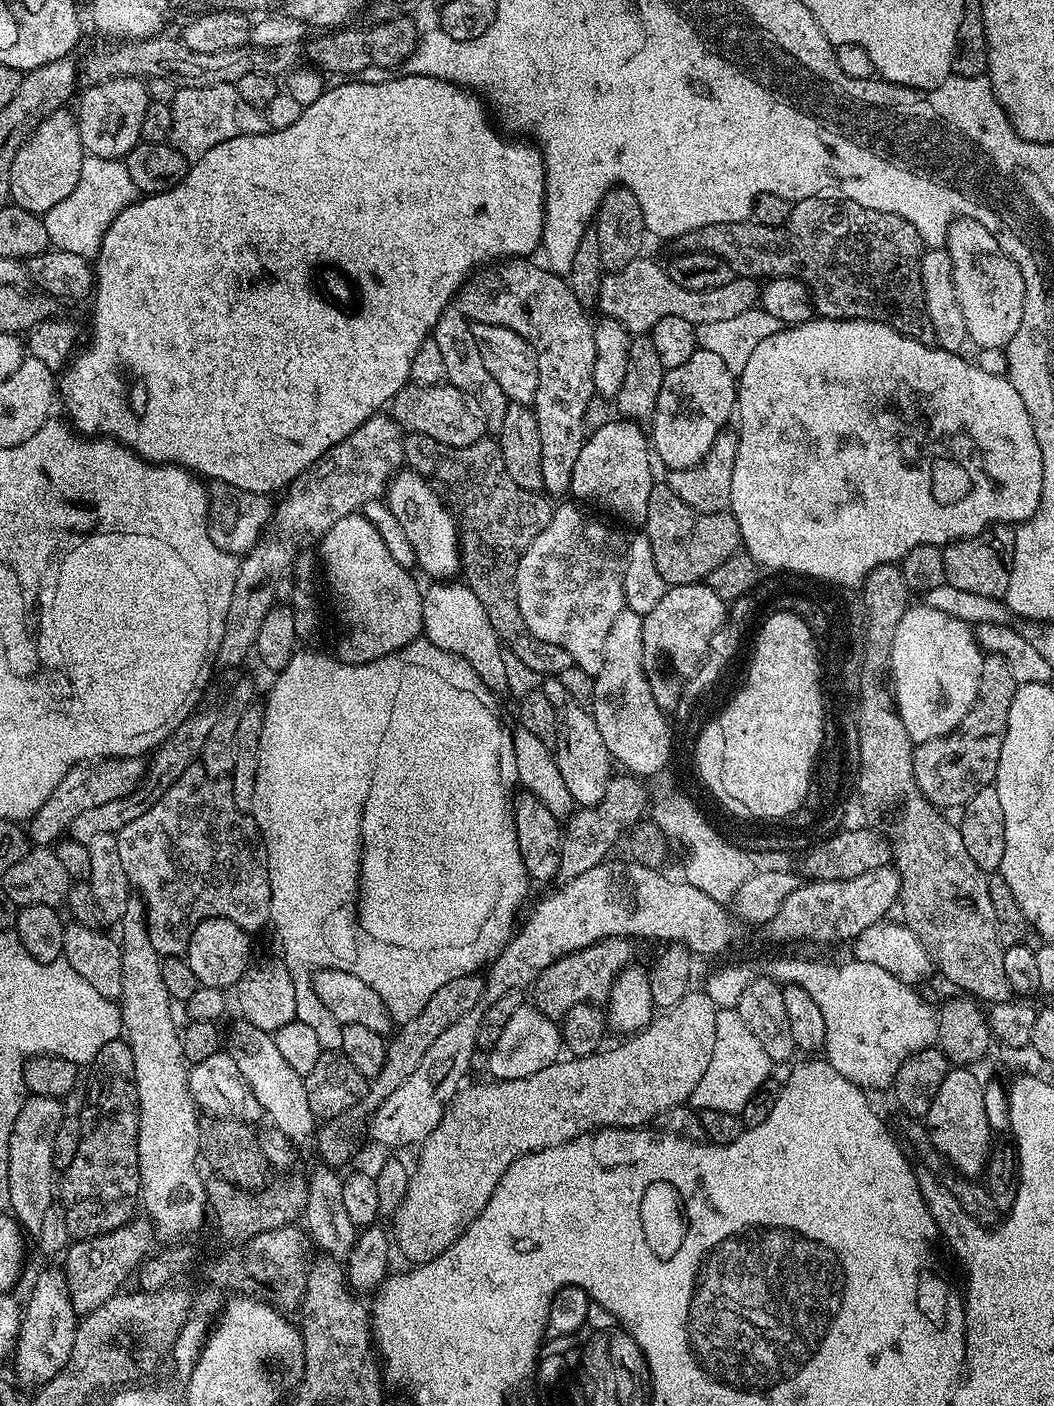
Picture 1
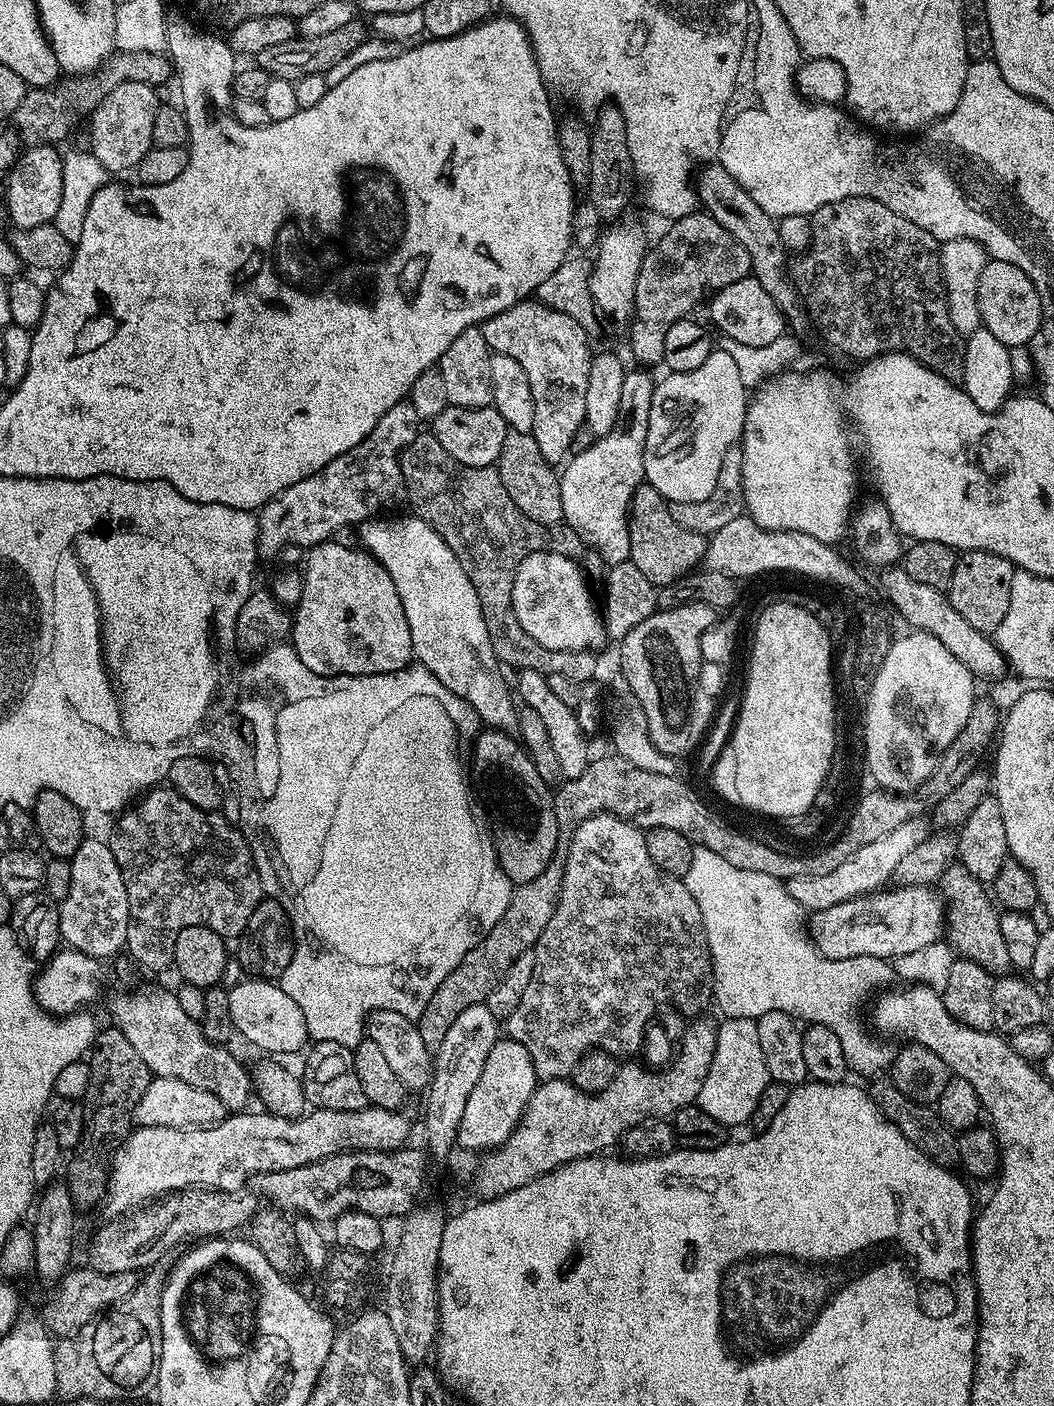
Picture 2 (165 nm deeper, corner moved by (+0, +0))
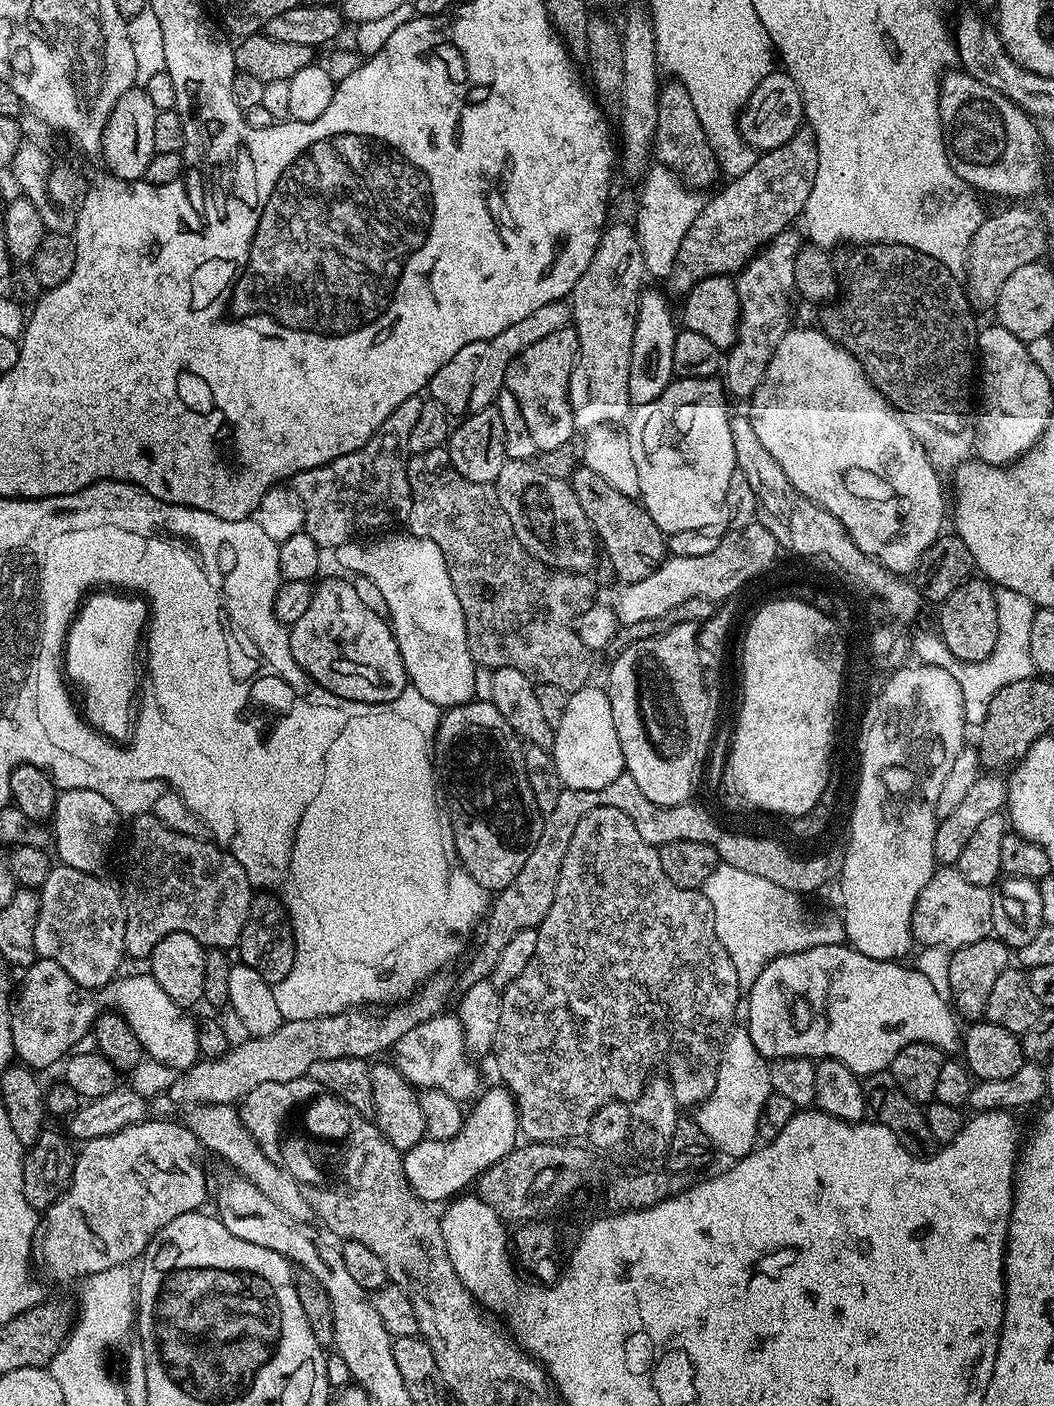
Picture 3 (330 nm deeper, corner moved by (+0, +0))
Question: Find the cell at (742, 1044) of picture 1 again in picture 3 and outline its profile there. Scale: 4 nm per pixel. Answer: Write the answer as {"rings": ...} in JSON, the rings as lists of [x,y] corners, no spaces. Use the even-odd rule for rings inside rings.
{"rings":[[[733,1030],[729,1034],[722,1050],[714,1090],[710,1090],[708,1097],[698,1105],[695,1109],[696,1113],[694,1112],[697,1126],[702,1130],[702,1134],[706,1134],[706,1138],[717,1153],[725,1152],[726,1155],[732,1156],[731,1158],[739,1158],[748,1156],[753,1148],[757,1147],[758,1114],[762,1114],[762,1106],[769,1094],[773,1092],[768,1073],[769,1067],[769,1061],[765,1060],[762,1054],[758,1054],[754,1042],[750,1042],[750,1034],[747,1030]]]}

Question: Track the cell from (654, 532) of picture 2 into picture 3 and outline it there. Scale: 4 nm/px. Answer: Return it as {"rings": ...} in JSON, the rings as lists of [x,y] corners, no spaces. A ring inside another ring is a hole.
{"rings":[[[577,467],[570,479],[574,494],[578,494],[586,518],[592,523],[592,531],[602,545],[606,563],[611,566],[615,579],[621,585],[636,583],[658,570],[666,559],[666,536],[650,518],[643,504],[633,497],[623,496],[610,482],[598,478],[590,469]]]}

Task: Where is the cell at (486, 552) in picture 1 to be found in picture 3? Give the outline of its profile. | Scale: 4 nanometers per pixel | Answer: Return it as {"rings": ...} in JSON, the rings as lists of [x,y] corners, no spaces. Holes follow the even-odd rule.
{"rings":[[[447,447],[409,455],[406,463],[412,491],[412,509],[406,521],[407,527],[412,534],[429,539],[441,548],[446,566],[450,570],[450,582],[454,582],[454,594],[458,594],[458,602],[462,602],[468,645],[476,665],[493,670],[522,670],[522,674],[526,674],[536,684],[562,686],[566,693],[576,692],[587,685],[593,679],[594,656],[578,636],[572,636],[572,640],[556,640],[556,628],[528,628],[528,624],[524,624],[524,620],[520,620],[520,616],[512,612],[512,572],[520,576],[527,550],[516,548],[518,538],[514,534],[514,526],[510,526],[510,518],[506,515],[506,510],[502,510],[502,502],[498,502],[495,487],[462,478],[462,474],[458,474],[458,470],[454,470],[450,462]]]}

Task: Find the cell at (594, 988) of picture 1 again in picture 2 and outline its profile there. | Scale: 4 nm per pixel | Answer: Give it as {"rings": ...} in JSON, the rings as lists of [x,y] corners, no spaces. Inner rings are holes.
{"rings":[[[599,812],[596,816],[588,816],[586,822],[582,822],[582,826],[578,826],[578,830],[574,830],[572,835],[572,841],[568,843],[568,853],[564,859],[564,877],[562,878],[562,890],[560,891],[560,897],[556,903],[556,909],[554,914],[550,914],[550,922],[546,922],[546,930],[542,930],[542,934],[538,938],[536,947],[534,949],[534,974],[530,974],[530,983],[526,986],[526,991],[522,994],[522,1002],[518,1002],[517,1008],[514,1010],[514,1014],[510,1014],[510,1018],[506,1022],[506,1036],[507,1039],[514,1042],[520,1042],[522,1046],[526,1046],[526,1050],[530,1052],[530,1058],[534,1062],[534,1070],[537,1077],[541,1081],[546,1080],[562,1080],[571,1077],[572,1071],[578,1066],[578,1062],[586,1053],[595,1052],[597,1050],[601,1052],[609,1052],[610,1055],[617,1058],[632,1058],[632,1056],[641,1051],[644,1042],[644,1032],[648,1026],[653,1023],[654,1017],[652,1015],[656,1012],[656,1007],[659,1006],[663,1000],[669,1000],[669,1005],[674,1006],[675,1011],[679,1012],[681,1016],[685,1018],[696,1018],[701,1015],[700,1012],[707,1004],[710,1004],[712,1000],[712,955],[708,949],[708,939],[704,933],[704,923],[702,922],[702,910],[698,910],[698,902],[694,902],[694,897],[690,895],[690,890],[686,890],[683,879],[679,876],[671,876],[666,874],[662,870],[658,870],[658,866],[654,866],[654,862],[650,862],[650,853],[646,850],[646,842],[644,841],[644,832],[641,831],[631,821],[626,820],[620,816],[614,816],[611,812]]]}

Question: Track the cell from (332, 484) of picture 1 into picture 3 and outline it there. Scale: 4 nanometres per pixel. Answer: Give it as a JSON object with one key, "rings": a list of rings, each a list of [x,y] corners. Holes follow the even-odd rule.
{"rings":[[[411,396],[406,398],[406,402],[402,402],[402,406],[398,406],[398,410],[394,410],[394,414],[390,414],[390,418],[386,418],[386,422],[382,422],[382,426],[376,431],[370,439],[364,443],[363,448],[354,450],[350,454],[342,454],[338,458],[334,458],[330,462],[326,462],[322,466],[317,468],[311,468],[305,472],[299,472],[297,476],[291,477],[290,487],[295,492],[297,498],[300,499],[300,505],[304,511],[304,531],[310,534],[310,538],[314,538],[314,542],[322,550],[333,550],[342,543],[346,543],[348,540],[359,537],[367,528],[382,528],[378,530],[384,530],[388,527],[387,524],[392,524],[395,520],[400,522],[407,521],[410,510],[412,509],[412,491],[410,490],[410,482],[408,481],[408,466],[406,463],[406,449],[408,446],[408,439],[410,438],[410,430],[414,430],[414,422],[418,422],[418,414],[422,414],[422,406],[424,400],[420,396]]]}

